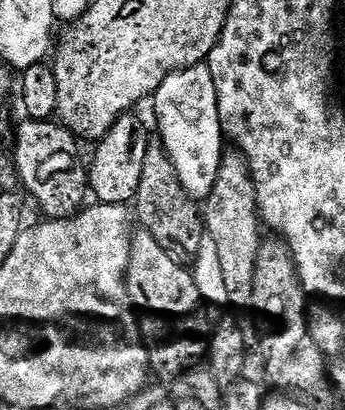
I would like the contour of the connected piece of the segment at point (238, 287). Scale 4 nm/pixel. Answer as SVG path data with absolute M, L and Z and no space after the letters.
M227 149L223 153L220 170L216 172L216 184L204 200L204 233L212 236L217 245L217 257L220 259L225 285L228 287L231 307L249 307L253 300L256 260L264 241L261 229L263 230L263 227L260 225L254 181L250 179L250 166L246 157L239 154L237 149Z

